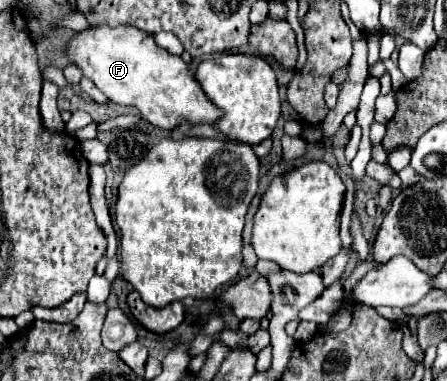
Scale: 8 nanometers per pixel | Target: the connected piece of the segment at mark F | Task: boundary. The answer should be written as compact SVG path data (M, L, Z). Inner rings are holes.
M89 26L69 38L65 56L83 72L85 78L93 80L109 100L135 106L145 120L159 128L173 130L181 120L191 124L213 124L221 116L195 82L181 56L173 56L165 48L157 46L153 36L137 26Z

